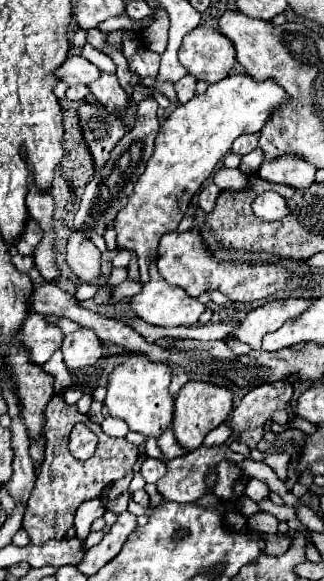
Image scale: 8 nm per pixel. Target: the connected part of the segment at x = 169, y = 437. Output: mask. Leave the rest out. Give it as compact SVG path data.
M165 429L165 433L157 437L157 445L159 445L161 453L165 455L165 459L173 459L173 457L179 457L179 453L181 453L181 455L185 453L185 449L181 449L179 443L175 441L171 429Z

